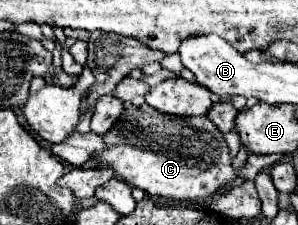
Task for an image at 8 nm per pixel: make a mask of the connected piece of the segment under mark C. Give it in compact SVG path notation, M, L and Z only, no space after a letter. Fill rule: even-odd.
M128 104L114 128L104 136L108 148L92 158L102 160L102 166L112 168L126 184L142 188L150 196L172 198L172 200L204 200L214 194L222 194L222 188L232 184L238 178L238 170L232 166L230 148L224 140L224 134L206 118L180 118L156 112L152 106L142 104L140 108Z

